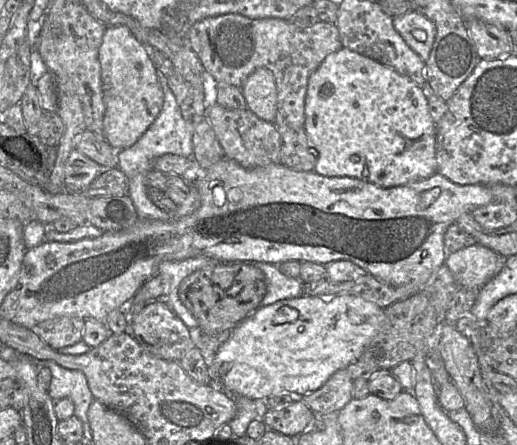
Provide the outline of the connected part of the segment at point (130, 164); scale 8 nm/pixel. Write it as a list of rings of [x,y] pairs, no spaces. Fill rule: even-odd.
[[[157,72],[161,88],[164,93],[162,109],[153,123],[143,135],[129,148],[116,150],[117,167],[127,176],[129,181],[128,195],[135,206],[139,220],[174,220],[173,214],[168,214],[159,209],[148,196],[147,175],[153,168],[153,161],[165,154],[174,154],[186,158],[193,158],[193,127],[187,123],[181,114],[180,104],[176,102],[175,96],[167,84],[167,78]]]

